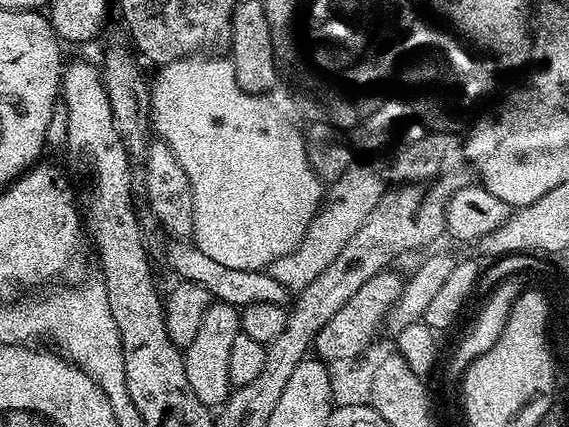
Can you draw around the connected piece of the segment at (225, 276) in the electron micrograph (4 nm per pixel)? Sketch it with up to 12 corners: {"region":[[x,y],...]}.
{"region":[[172,240],[168,266],[217,302],[284,306],[290,292],[263,270],[226,268]]}

